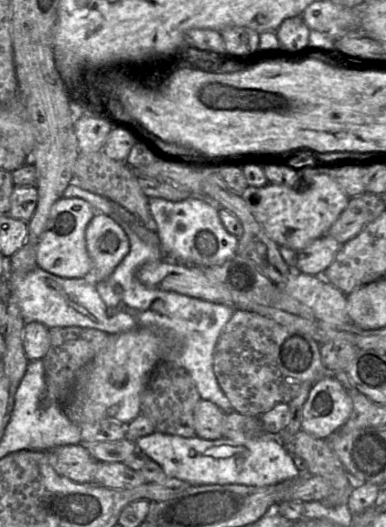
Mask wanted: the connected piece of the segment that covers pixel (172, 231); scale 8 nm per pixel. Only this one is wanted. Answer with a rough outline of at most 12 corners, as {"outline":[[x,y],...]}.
{"outline":[[207,197],[149,198],[167,258],[221,265],[239,239]]}

